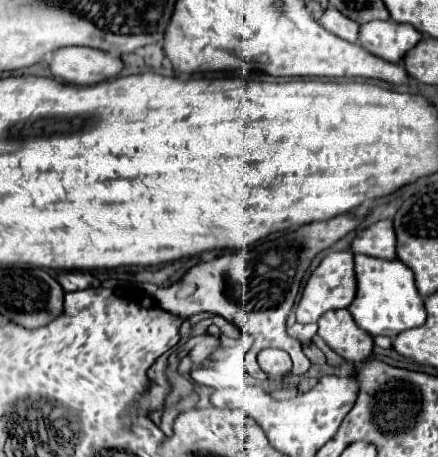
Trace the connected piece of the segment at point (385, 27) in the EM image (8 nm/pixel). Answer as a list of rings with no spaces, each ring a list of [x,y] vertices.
[[[371,20],[359,28],[359,44],[387,62],[401,62],[405,52],[419,40],[421,34],[411,24]]]

